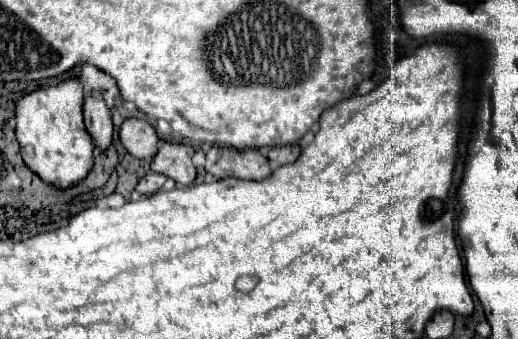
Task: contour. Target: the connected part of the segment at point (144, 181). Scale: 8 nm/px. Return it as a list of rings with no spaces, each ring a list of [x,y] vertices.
[[[149,172],[147,176],[143,176],[141,180],[139,180],[139,184],[137,184],[137,192],[139,194],[155,194],[155,192],[159,192],[161,190],[161,186],[165,184],[165,176],[163,174],[155,174],[155,172]]]

